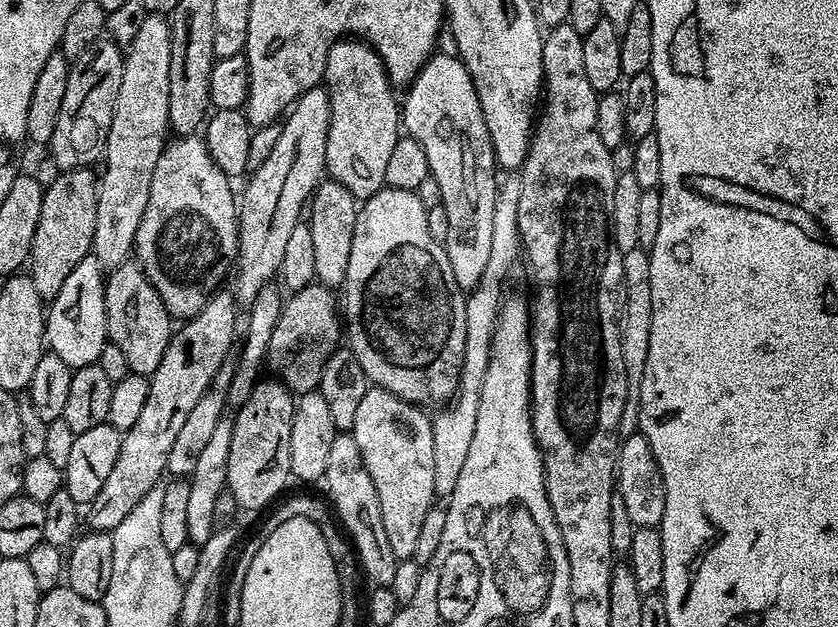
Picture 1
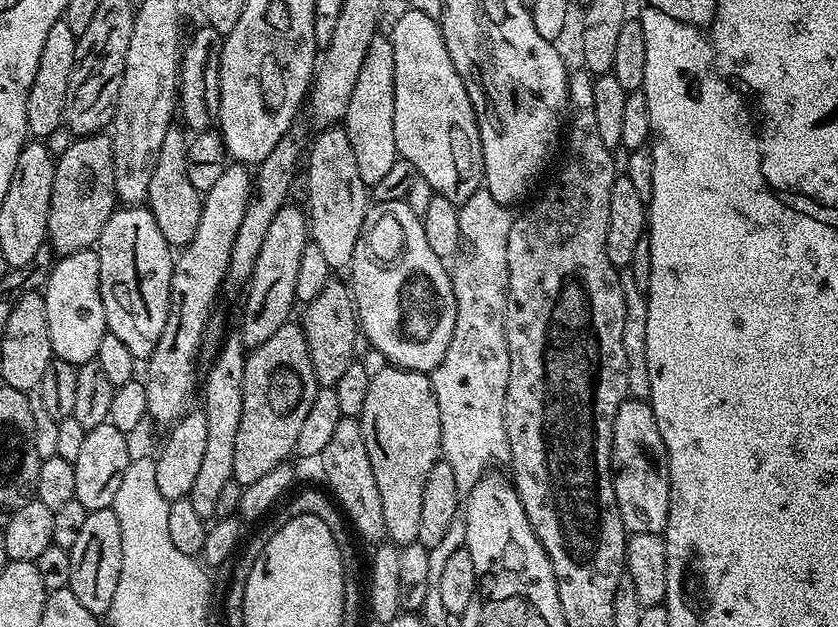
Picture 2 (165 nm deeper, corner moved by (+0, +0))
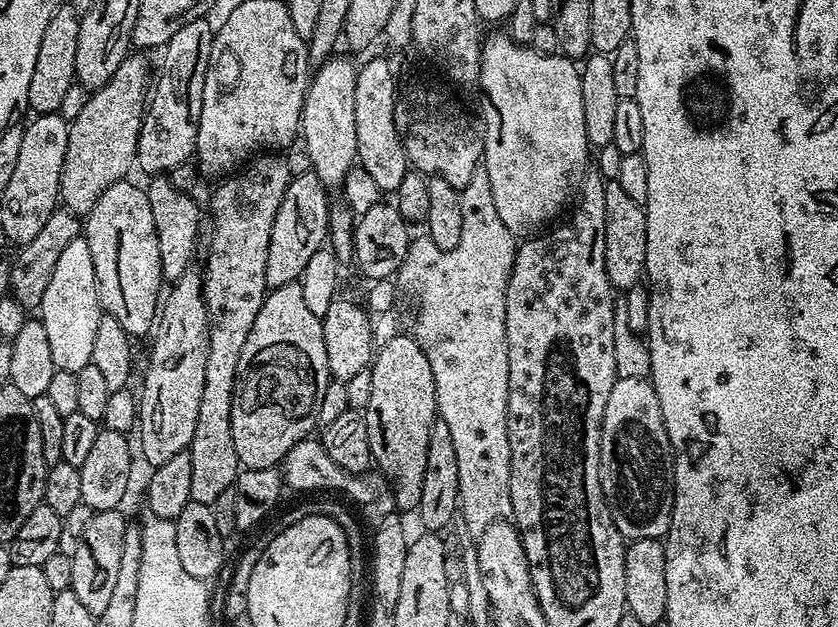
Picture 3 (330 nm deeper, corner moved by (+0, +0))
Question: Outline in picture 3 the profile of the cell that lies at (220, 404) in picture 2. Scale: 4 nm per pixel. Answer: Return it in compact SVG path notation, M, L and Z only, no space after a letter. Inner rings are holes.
M260 154L243 170L221 179L212 192L212 237L202 267L208 311L206 386L202 386L198 426L194 426L190 449L190 494L194 502L213 504L222 490L235 485L242 468L238 454L234 454L234 434L230 434L238 358L242 358L242 346L269 291L266 250L270 250L270 230L292 177L283 155Z

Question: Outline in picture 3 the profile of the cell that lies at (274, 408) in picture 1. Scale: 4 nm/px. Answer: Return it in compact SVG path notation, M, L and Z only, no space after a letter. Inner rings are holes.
M299 282L278 286L265 295L262 310L258 310L258 318L254 318L254 326L246 343L242 346L242 358L238 358L238 370L234 382L234 398L232 399L232 413L230 414L230 434L234 434L234 454L238 454L244 468L276 468L283 465L284 456L298 442L309 439L313 435L312 427L318 424L318 406L322 402L322 394L326 394L326 386L330 377L328 363L326 362L326 342L322 338L322 319L314 315L302 298L302 286Z

